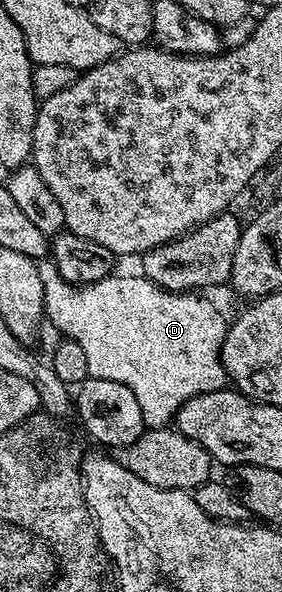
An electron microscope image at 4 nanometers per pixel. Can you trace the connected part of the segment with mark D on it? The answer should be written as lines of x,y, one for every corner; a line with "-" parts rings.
47,265
39,268
40,281
42,283
42,293
44,294
44,314
47,322
55,330
60,331
64,336
72,339
76,343
78,349
82,349
86,357
86,365
88,366
88,374
94,379
105,379
106,381
118,381
122,385
126,385
126,389
130,389
132,398
136,401
136,407
142,413
145,424
152,429
160,429
165,426
164,423
173,418
176,410
183,405
190,397
201,395
203,391
217,390
218,383
216,378
221,378
222,368
220,365
220,347
224,344
224,336
226,334
226,319
216,312
216,307
212,303
207,303
201,296
196,293
173,293
165,291
162,287
157,287
149,279
136,275
116,275
109,274
108,278
100,279
96,283
86,283
83,285
73,285
66,283
64,278
57,273
55,266

